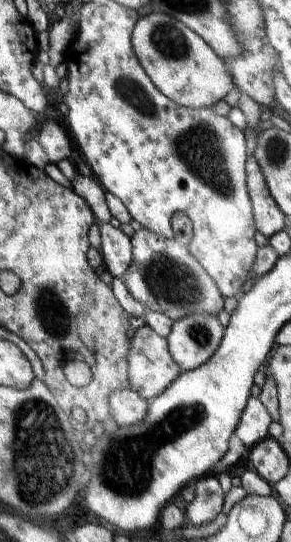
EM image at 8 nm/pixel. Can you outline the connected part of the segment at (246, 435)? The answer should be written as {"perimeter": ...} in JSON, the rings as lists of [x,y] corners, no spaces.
{"perimeter":[[[251,395],[234,434],[245,446],[251,448],[260,440],[270,436],[268,430],[272,422],[273,419],[265,405]]]}

